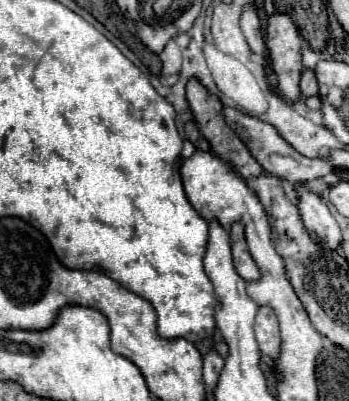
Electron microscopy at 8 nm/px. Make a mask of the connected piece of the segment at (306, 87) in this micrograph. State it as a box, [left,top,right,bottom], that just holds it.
[300,68,318,98]

